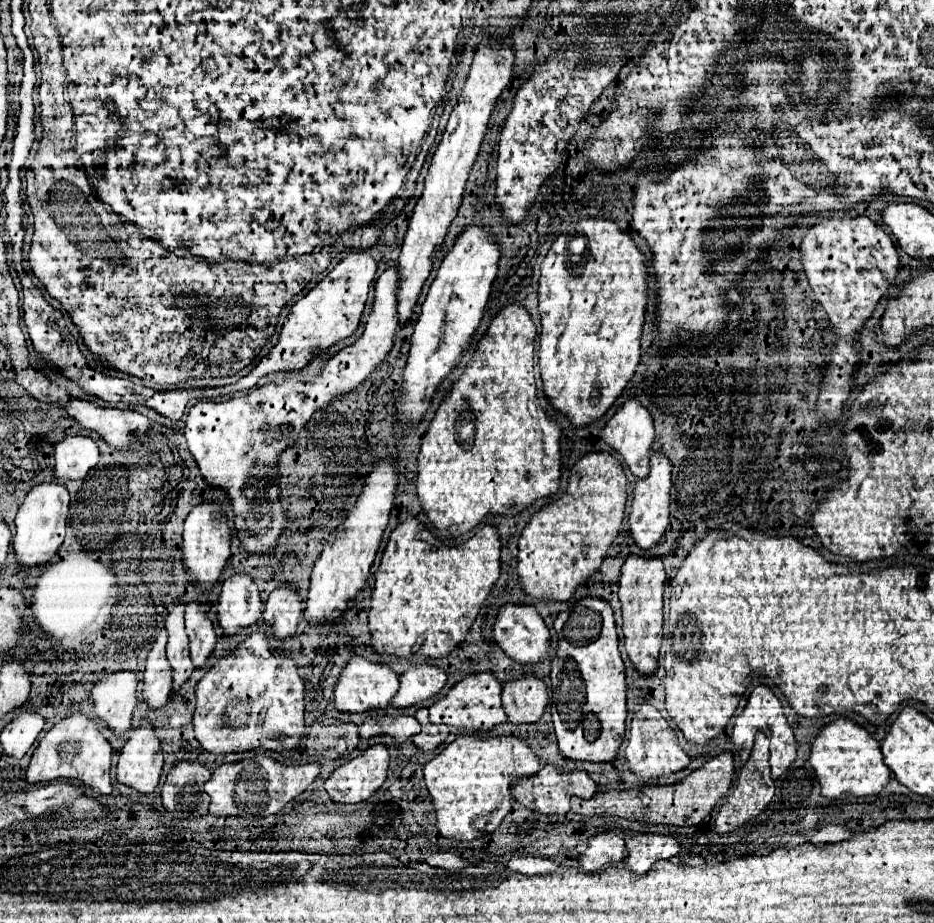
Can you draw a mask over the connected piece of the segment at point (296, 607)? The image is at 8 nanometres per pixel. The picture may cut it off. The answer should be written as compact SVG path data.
M286 583L276 589L264 605L264 623L274 629L276 639L288 639L296 633L296 625L302 619L302 599L292 589L294 585Z

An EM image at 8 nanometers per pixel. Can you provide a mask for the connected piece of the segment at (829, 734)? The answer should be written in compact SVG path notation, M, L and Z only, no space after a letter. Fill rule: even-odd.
M838 719L820 731L812 745L810 765L816 771L822 795L828 799L842 799L842 795L878 795L890 779L890 769L882 761L880 743L866 729L848 719Z

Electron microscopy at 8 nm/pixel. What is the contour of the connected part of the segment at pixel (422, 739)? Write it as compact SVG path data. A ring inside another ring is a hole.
M422 731L422 733L414 735L414 737L412 737L412 741L414 741L414 745L416 745L418 749L422 749L424 753L428 753L428 751L436 749L438 745L442 745L442 743L446 741L446 735L448 735L448 733L436 733L436 735L428 735L426 731Z

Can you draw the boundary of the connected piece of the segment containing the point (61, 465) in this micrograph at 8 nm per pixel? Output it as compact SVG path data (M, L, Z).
M68 435L60 441L54 449L54 479L64 481L78 481L88 475L90 469L98 463L98 445L90 437L82 435Z

